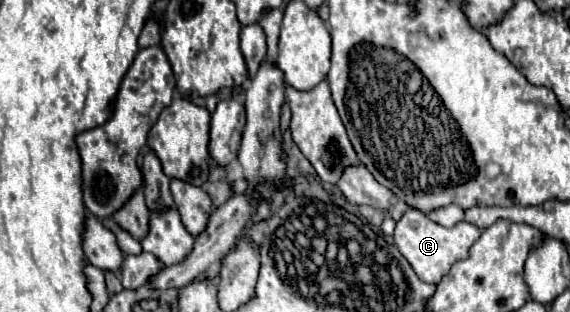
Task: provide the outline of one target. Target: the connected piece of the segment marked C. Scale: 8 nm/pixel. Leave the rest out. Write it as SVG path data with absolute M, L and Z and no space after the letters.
M408 209L402 219L396 223L396 231L394 231L394 241L396 247L400 249L400 253L408 259L408 263L412 265L412 269L416 271L416 275L426 281L426 283L438 283L456 261L462 261L468 257L468 249L472 247L472 243L480 237L480 229L472 223L458 223L454 227L442 227L438 223L434 223L432 219L428 219L424 213L416 211L416 209Z

